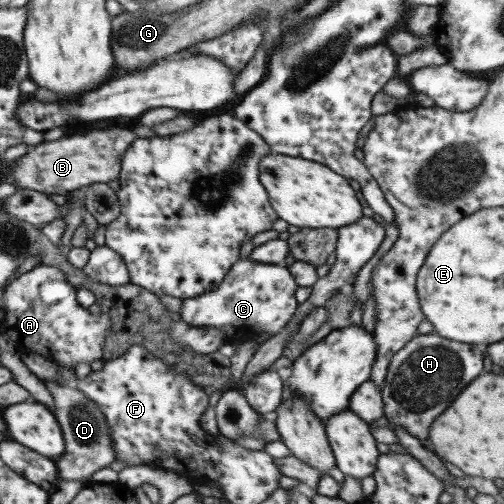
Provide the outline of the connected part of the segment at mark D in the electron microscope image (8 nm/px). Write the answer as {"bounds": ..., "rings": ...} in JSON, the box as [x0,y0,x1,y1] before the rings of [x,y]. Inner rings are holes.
{"bounds":[43,379,114,480],"rings":[[[49,379],[43,380],[47,390],[54,400],[55,420],[58,422],[64,441],[64,449],[59,458],[54,461],[59,480],[87,479],[99,468],[105,468],[114,461],[114,452],[109,439],[104,416],[96,408],[95,403],[73,385],[61,385]]]}

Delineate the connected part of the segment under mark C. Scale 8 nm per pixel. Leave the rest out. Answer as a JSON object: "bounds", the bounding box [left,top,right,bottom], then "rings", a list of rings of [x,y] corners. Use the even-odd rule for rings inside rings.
{"bounds":[179,258,298,344],"rings":[[[249,258],[234,262],[226,276],[211,292],[205,292],[197,297],[181,301],[179,315],[181,321],[192,327],[213,327],[219,329],[225,343],[240,344],[258,336],[272,337],[277,334],[289,322],[298,304],[294,298],[295,284],[291,273],[283,264],[263,264]]]}

